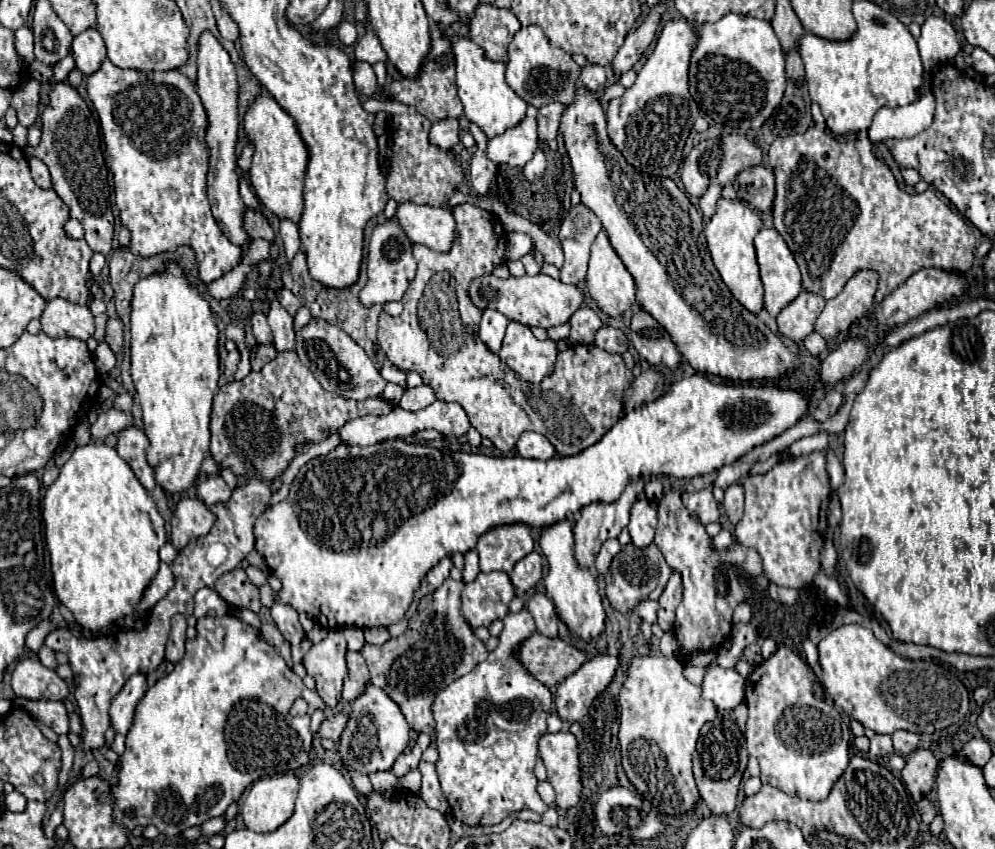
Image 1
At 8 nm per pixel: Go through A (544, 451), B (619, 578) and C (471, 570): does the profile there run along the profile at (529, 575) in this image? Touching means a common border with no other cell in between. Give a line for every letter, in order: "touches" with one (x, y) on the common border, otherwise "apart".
A: apart
B: apart
C: apart

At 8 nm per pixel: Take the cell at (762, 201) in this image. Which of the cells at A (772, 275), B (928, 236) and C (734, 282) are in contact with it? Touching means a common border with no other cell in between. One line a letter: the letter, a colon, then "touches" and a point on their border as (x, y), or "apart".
A: apart
B: touches (774, 185)
C: touches (750, 205)

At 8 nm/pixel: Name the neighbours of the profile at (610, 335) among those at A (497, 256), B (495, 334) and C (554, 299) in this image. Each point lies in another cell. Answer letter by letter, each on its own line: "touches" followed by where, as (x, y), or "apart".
A: touches (605, 350)
B: apart
C: apart

